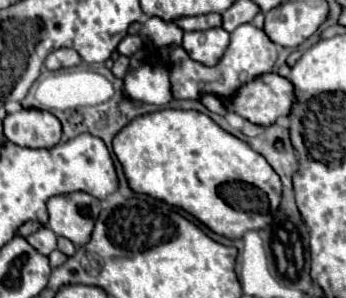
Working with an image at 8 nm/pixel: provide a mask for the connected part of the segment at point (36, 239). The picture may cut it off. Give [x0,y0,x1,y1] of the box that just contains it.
[29,228,57,254]

